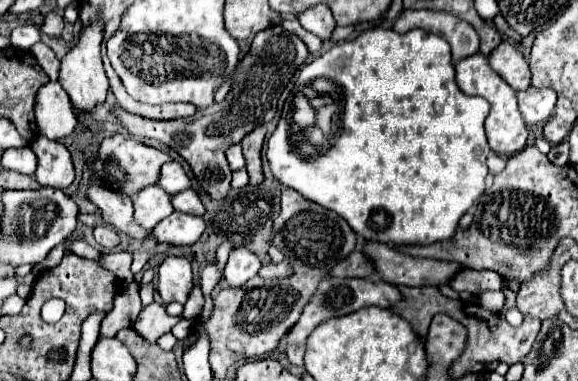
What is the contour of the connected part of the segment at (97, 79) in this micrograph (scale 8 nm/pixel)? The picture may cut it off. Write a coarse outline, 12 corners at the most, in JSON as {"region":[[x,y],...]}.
{"region":[[100,20],[82,28],[58,82],[86,116],[110,90]]}

